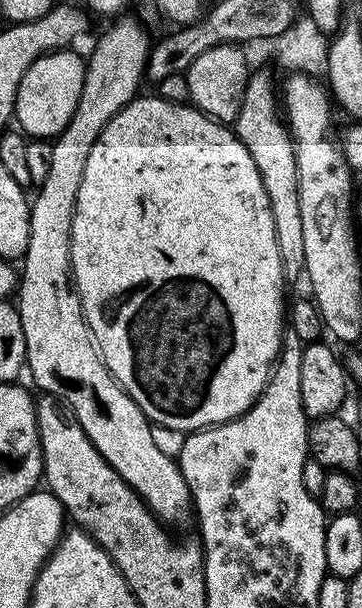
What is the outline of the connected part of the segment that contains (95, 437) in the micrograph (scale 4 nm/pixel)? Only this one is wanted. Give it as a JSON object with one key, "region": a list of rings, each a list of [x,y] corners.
{"region":[[[136,19],[115,20],[113,27],[104,31],[104,36],[96,43],[92,56],[87,56],[84,68],[84,84],[74,109],[74,117],[66,129],[55,136],[50,153],[50,169],[46,181],[35,188],[36,196],[31,196],[28,216],[30,217],[30,241],[22,264],[18,271],[18,306],[22,317],[22,333],[26,333],[27,374],[41,388],[41,392],[63,399],[68,408],[76,414],[76,420],[82,425],[86,437],[102,453],[106,462],[123,477],[131,487],[140,494],[152,514],[165,525],[184,521],[193,514],[192,494],[180,472],[179,462],[173,456],[162,453],[154,441],[154,427],[144,410],[137,405],[124,388],[116,382],[108,371],[104,360],[93,340],[92,331],[84,320],[84,310],[80,304],[80,295],[76,292],[76,280],[72,278],[71,261],[71,225],[75,215],[75,203],[78,201],[79,186],[89,160],[90,149],[98,141],[107,123],[129,102],[135,99],[140,90],[140,79],[145,78],[148,66],[150,38],[144,27]]]}

